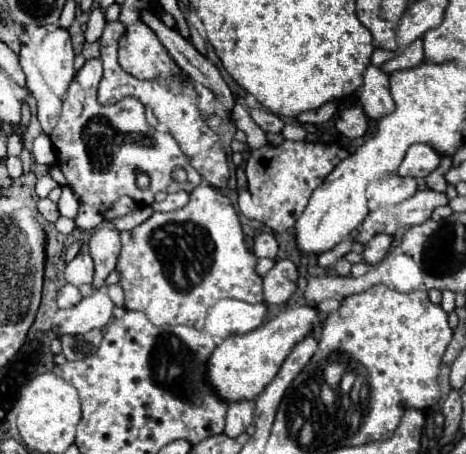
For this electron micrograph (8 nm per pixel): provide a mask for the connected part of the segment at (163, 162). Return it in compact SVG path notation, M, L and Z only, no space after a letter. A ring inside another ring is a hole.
M88 59L72 79L64 95L58 125L50 133L58 157L58 167L62 169L66 183L80 197L80 201L106 211L116 199L124 195L132 197L138 205L150 205L154 203L154 195L160 191L194 191L202 183L202 177L188 163L176 139L166 131L150 127L144 115L144 105L134 97L126 97L110 107L100 105L96 99L100 79L102 61ZM176 167L182 167L188 173L188 179L184 183L174 181L172 171ZM138 173L146 173L150 177L150 185L146 189L140 189L136 185Z

